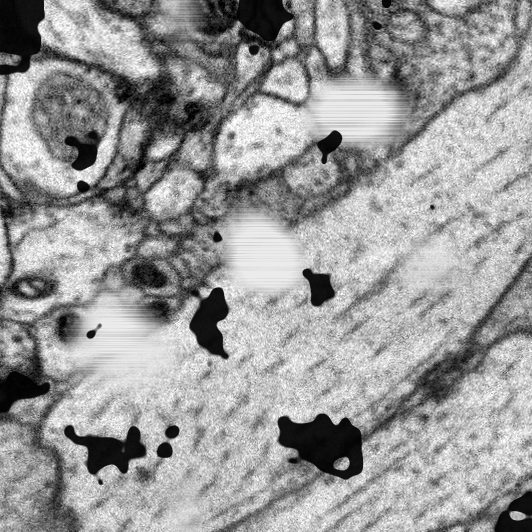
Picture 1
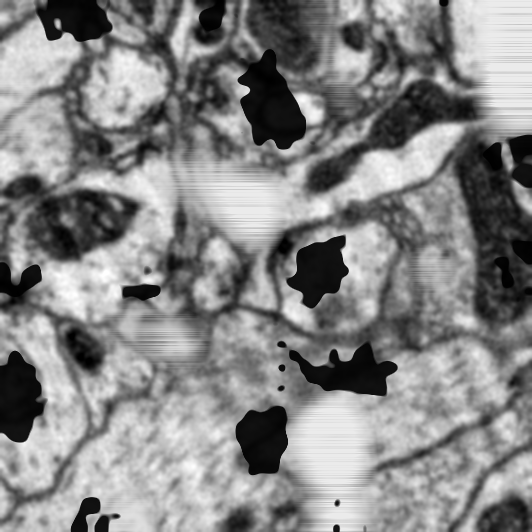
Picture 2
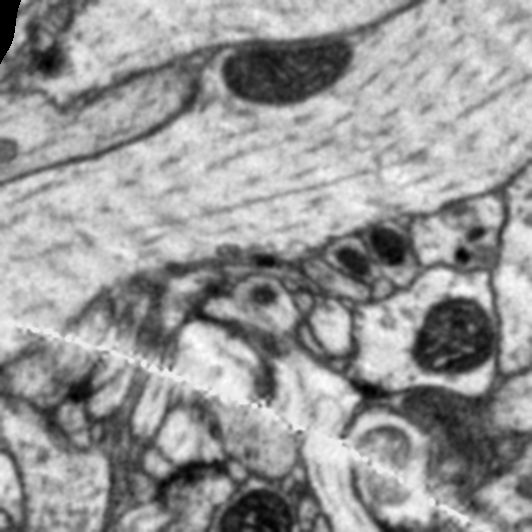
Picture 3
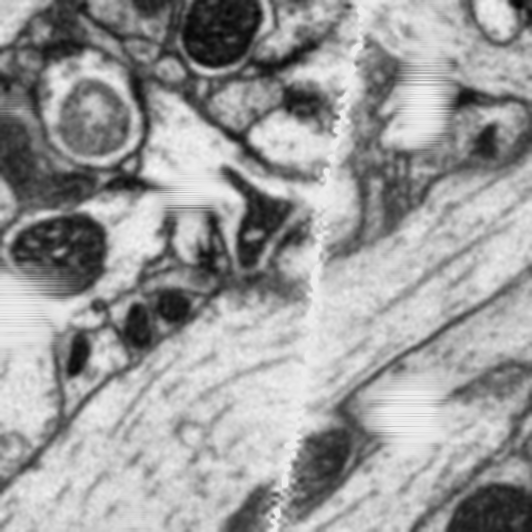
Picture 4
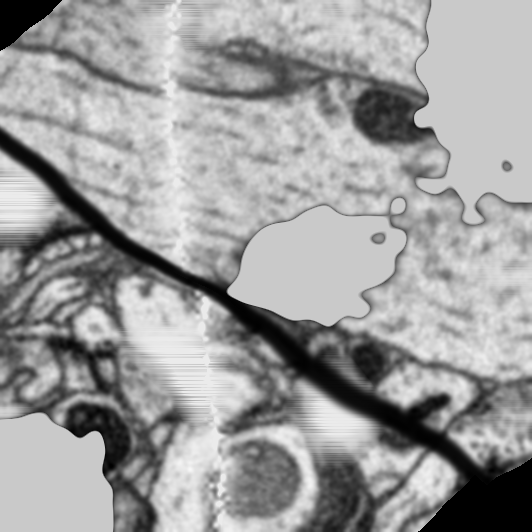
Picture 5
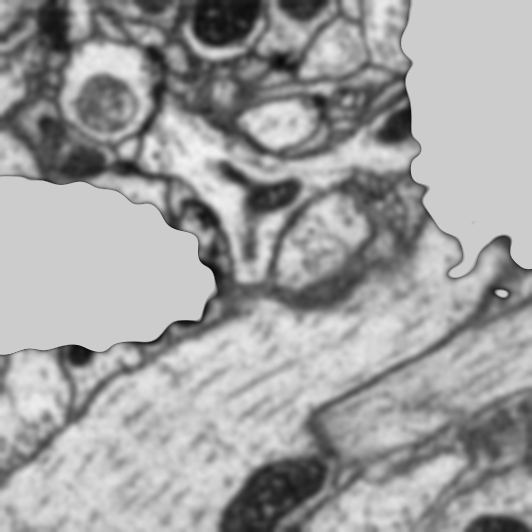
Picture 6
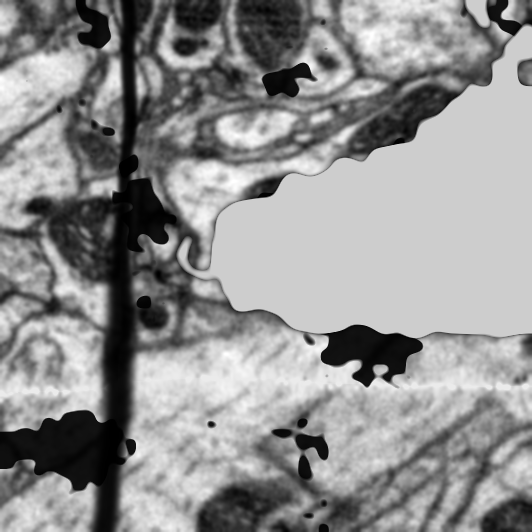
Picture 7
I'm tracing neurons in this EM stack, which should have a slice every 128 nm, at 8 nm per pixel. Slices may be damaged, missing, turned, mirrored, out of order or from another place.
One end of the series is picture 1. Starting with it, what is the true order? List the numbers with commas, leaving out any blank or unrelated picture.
1, 5, 3, 4, 6, 7, 2

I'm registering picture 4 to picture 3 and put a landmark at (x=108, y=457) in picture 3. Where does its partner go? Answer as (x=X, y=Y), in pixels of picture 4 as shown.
(x=382, y=37)

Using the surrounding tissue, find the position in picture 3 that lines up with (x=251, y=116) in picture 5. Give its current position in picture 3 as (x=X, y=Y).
(x=139, y=151)

